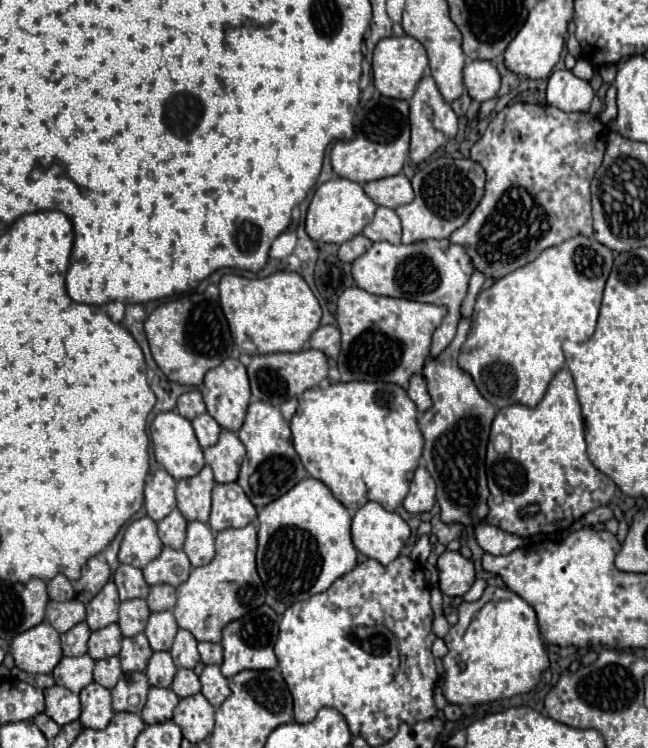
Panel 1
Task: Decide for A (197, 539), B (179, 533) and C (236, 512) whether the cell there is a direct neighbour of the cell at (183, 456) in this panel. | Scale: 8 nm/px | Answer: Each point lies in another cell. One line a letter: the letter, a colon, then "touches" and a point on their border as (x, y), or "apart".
A: apart
B: apart
C: apart

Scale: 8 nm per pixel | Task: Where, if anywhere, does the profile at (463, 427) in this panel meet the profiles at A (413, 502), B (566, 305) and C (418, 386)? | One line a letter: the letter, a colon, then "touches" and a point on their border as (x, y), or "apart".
A: touches (432, 478)
B: touches (475, 384)
C: touches (428, 392)

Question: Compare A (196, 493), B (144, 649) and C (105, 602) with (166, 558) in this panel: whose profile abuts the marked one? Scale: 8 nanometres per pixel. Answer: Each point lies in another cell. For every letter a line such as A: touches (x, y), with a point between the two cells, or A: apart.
A: apart
B: apart
C: apart

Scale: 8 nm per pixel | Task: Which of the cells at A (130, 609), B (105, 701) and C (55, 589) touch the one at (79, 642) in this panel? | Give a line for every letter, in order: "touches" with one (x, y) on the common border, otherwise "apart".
A: apart
B: apart
C: apart

